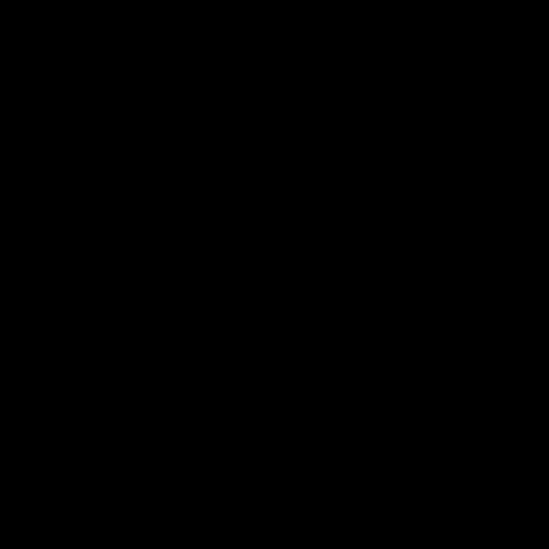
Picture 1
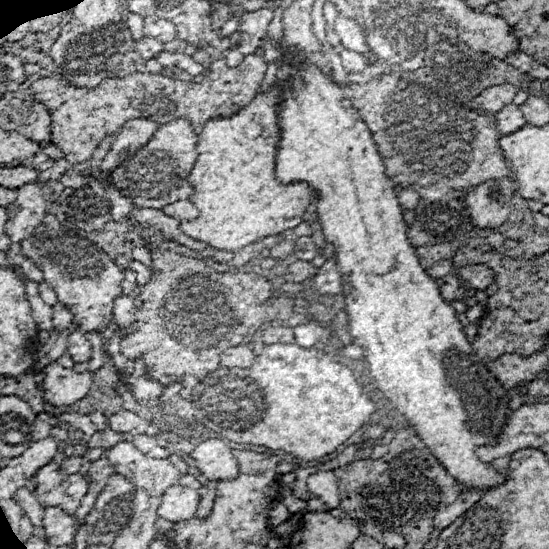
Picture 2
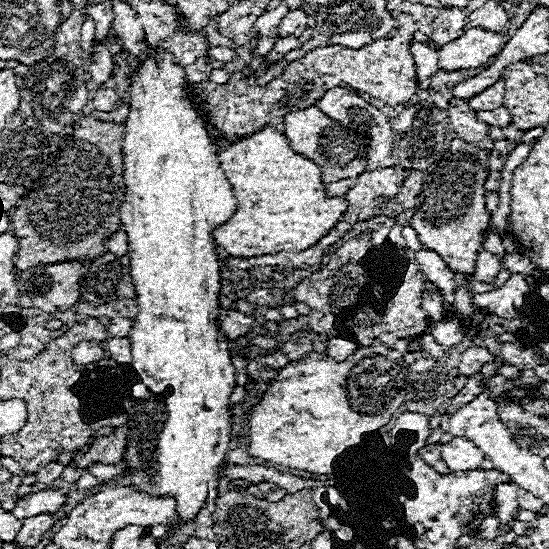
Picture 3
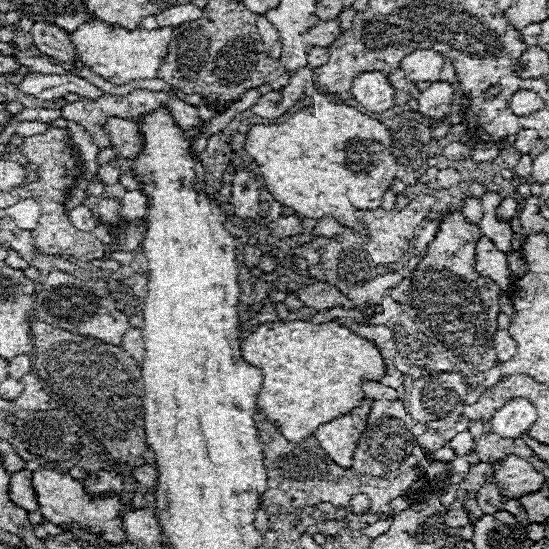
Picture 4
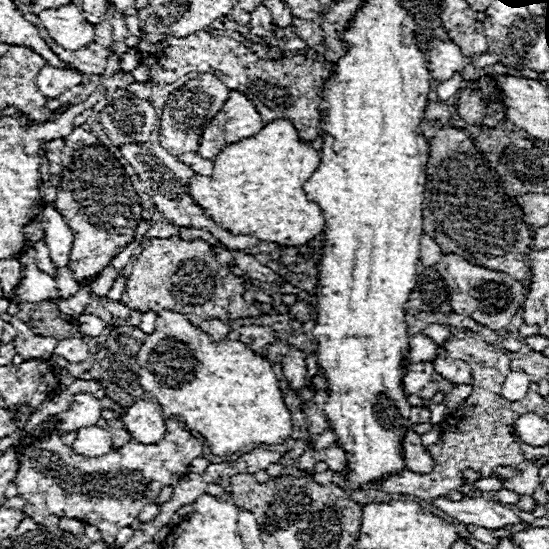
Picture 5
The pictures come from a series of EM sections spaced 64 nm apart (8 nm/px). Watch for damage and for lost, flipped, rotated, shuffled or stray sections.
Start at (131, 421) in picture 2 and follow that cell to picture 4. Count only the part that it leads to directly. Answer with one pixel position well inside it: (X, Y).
(455, 151)

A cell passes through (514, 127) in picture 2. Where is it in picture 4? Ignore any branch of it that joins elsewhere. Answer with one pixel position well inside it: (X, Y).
(16, 366)

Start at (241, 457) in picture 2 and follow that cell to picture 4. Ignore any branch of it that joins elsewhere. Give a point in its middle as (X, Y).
(466, 26)

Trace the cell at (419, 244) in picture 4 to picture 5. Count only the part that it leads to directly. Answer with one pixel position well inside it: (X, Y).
(101, 286)

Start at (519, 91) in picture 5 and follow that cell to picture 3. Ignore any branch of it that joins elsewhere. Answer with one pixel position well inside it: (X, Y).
(3, 99)

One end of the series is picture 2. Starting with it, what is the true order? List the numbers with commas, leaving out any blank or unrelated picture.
2, 3, 5, 4

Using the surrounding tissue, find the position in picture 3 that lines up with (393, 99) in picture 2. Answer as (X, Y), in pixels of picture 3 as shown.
(88, 153)

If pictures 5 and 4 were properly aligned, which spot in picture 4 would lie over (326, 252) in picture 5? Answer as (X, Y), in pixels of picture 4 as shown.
(232, 320)

